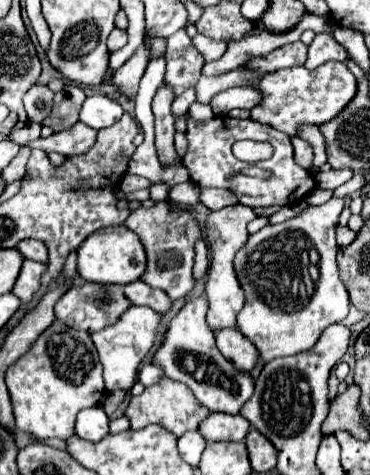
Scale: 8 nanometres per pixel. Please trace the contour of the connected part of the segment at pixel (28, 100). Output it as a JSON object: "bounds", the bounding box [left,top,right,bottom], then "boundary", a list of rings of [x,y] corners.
{"bounds":[25,83,53,123],"boundary":[[[41,83],[33,85],[33,89],[29,89],[29,93],[25,95],[25,109],[29,119],[41,123],[43,117],[51,113],[51,99],[53,99],[53,93],[49,91],[49,87]]]}

